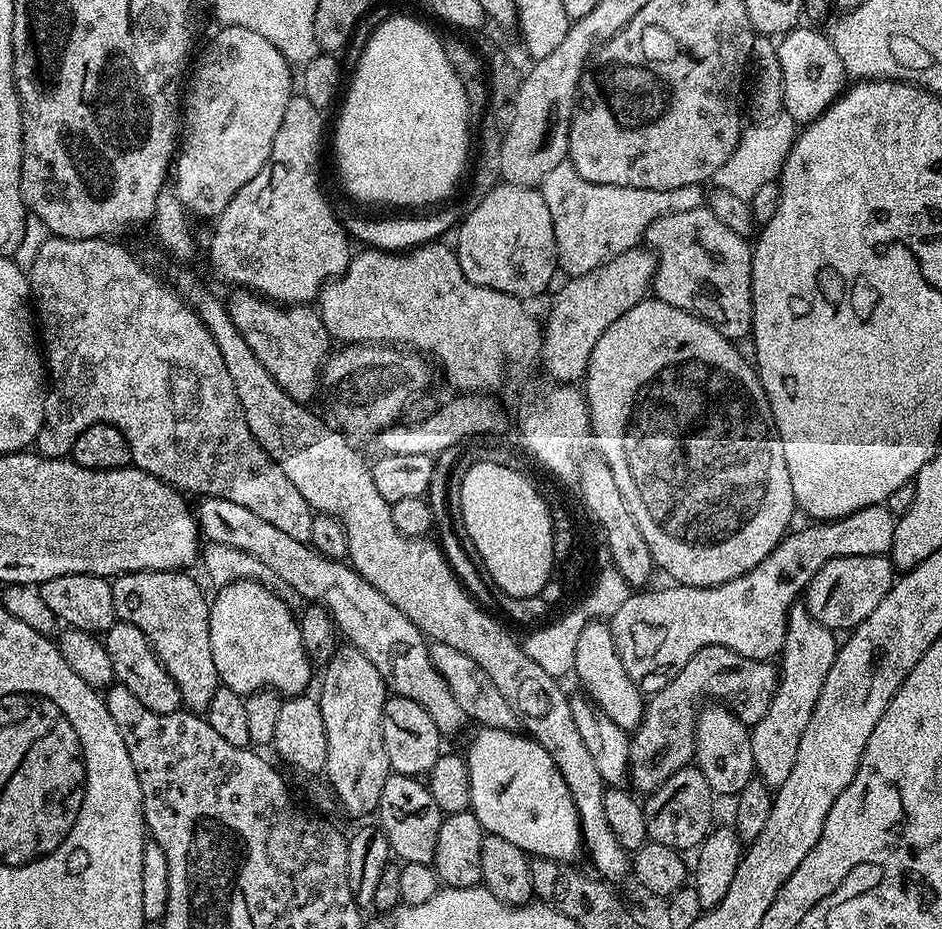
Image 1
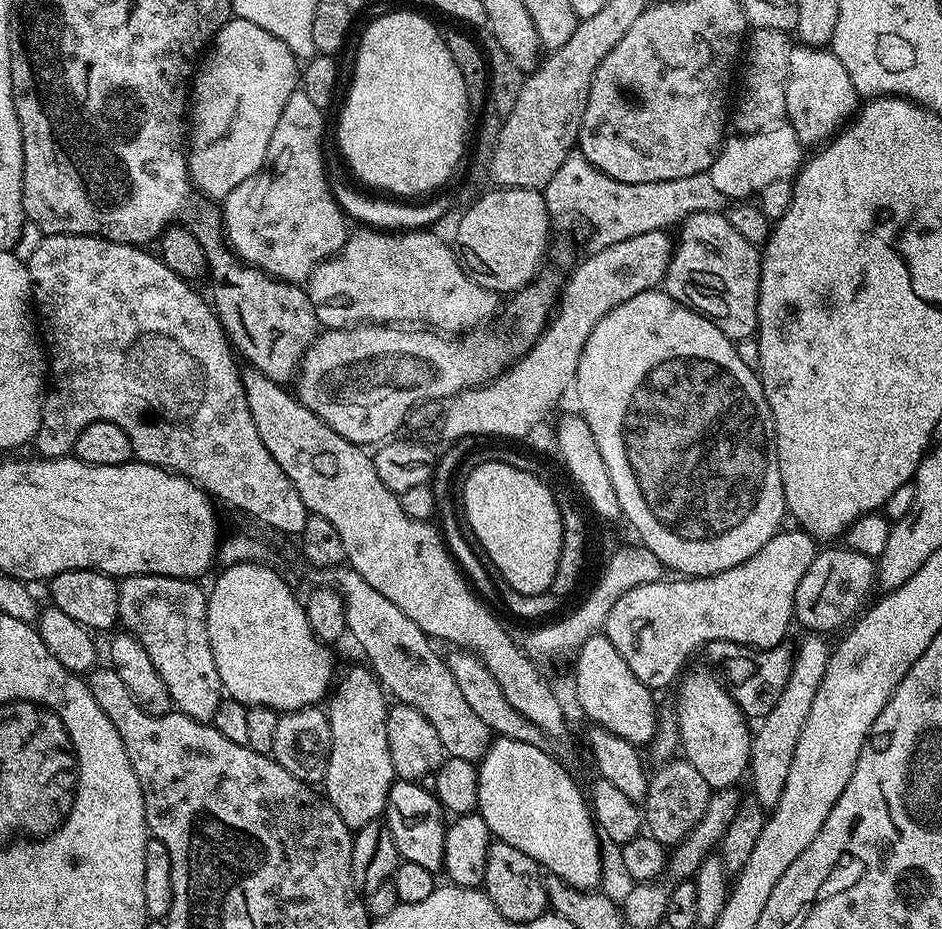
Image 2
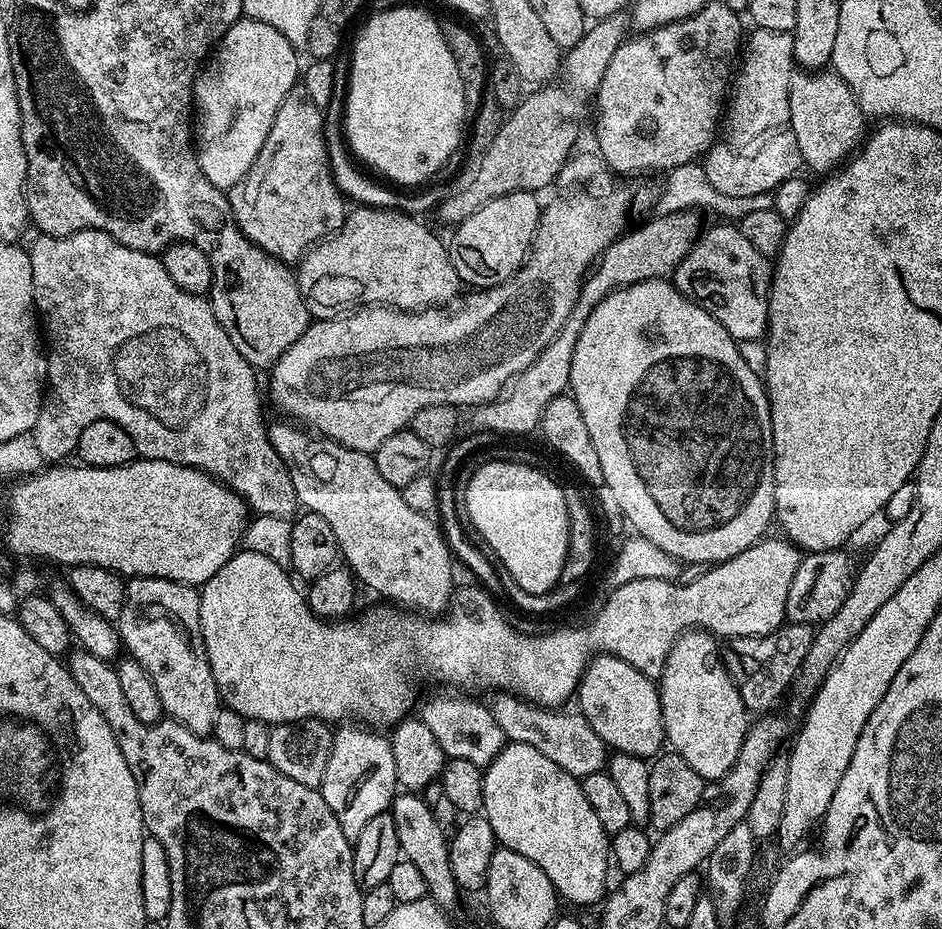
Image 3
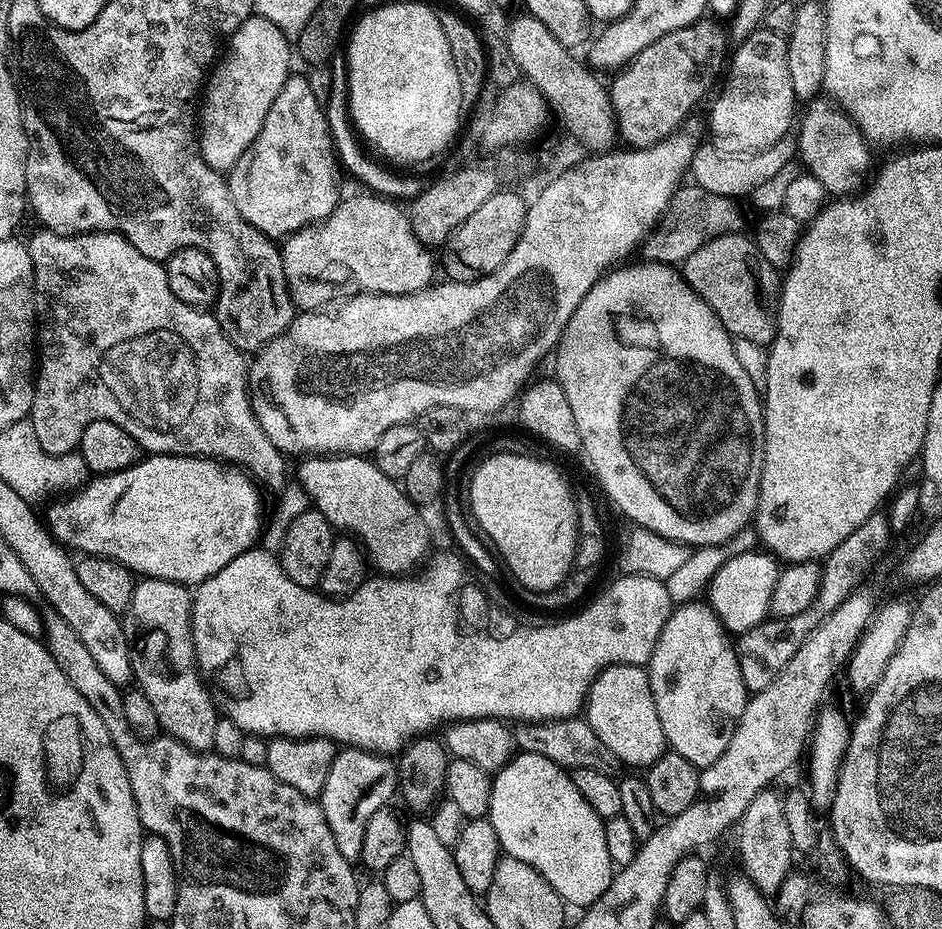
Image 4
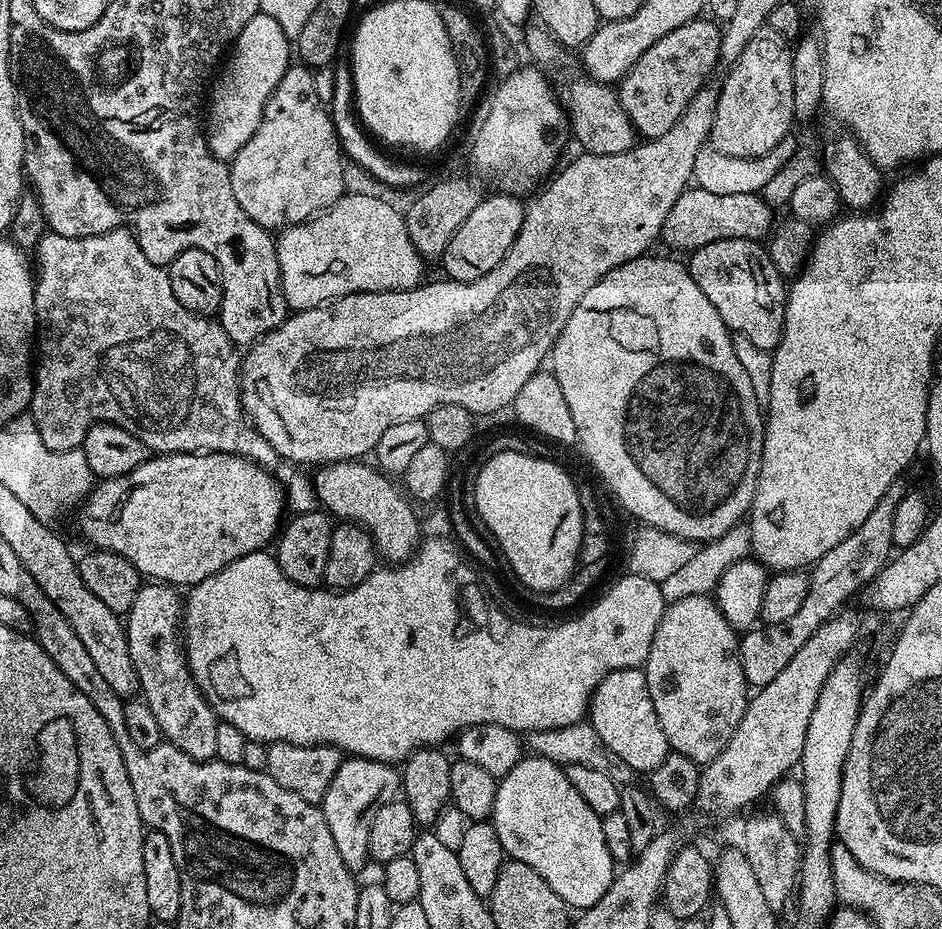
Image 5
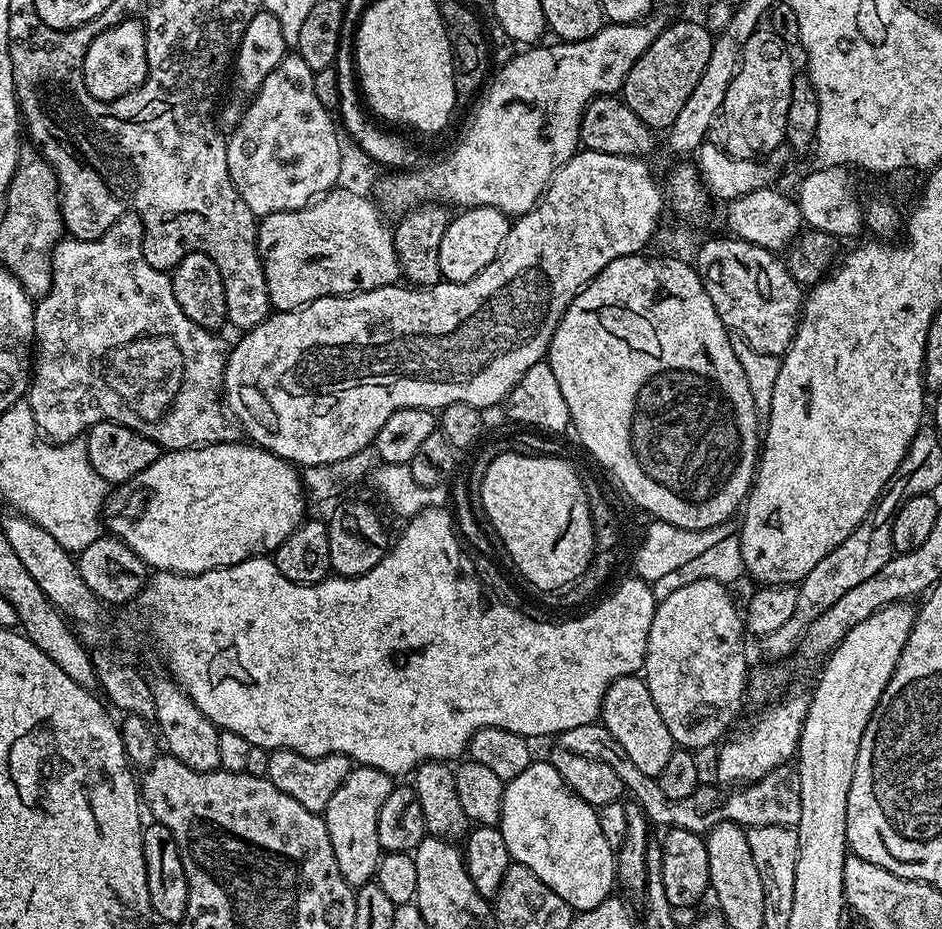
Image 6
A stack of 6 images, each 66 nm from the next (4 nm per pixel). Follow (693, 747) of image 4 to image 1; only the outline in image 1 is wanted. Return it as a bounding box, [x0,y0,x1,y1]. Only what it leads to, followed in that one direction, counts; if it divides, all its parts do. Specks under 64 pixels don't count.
[694,706,756,797]

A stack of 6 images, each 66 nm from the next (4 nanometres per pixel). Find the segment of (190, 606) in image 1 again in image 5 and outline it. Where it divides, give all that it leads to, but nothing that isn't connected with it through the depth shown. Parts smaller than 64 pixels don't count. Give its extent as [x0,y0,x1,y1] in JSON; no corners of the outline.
[126,582,218,760]

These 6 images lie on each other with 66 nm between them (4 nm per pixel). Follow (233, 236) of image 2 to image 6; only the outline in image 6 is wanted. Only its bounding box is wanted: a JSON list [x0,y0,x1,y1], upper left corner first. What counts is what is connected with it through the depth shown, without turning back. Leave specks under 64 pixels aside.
[226,54,338,218]

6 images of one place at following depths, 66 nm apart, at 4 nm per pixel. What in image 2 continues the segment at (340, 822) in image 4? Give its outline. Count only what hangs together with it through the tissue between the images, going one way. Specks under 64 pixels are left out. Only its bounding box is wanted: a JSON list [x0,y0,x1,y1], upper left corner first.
[322,667,397,830]

